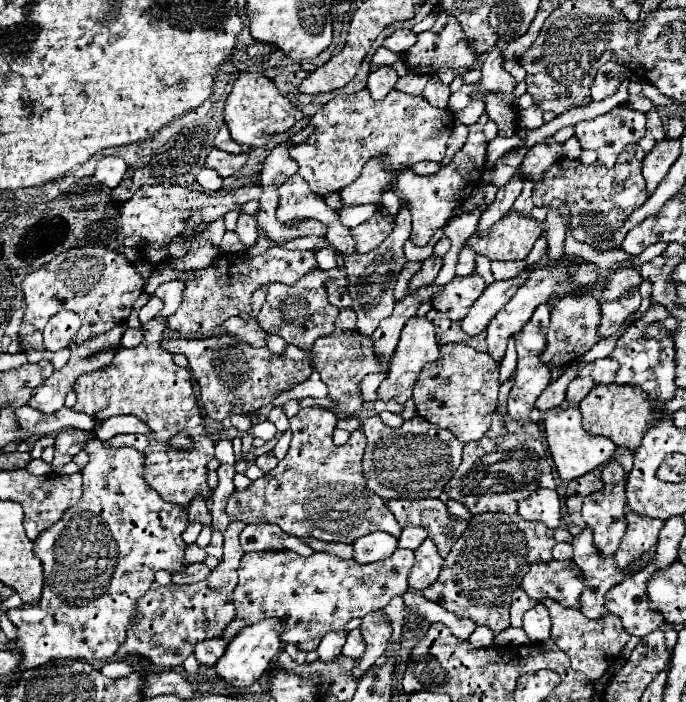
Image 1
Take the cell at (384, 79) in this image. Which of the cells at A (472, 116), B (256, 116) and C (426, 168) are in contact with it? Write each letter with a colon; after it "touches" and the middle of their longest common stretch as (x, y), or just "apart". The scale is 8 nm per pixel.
A: apart
B: apart
C: apart

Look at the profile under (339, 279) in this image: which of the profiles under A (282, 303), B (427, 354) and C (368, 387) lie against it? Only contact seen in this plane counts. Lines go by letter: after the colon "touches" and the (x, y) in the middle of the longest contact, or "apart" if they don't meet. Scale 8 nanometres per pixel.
A: touches (327, 293)
B: apart
C: apart

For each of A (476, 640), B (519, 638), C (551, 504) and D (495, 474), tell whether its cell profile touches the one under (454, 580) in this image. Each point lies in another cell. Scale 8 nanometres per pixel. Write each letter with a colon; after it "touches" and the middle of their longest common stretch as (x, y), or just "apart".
A: touches (489, 628)
B: touches (503, 630)
C: touches (534, 521)
D: touches (495, 511)

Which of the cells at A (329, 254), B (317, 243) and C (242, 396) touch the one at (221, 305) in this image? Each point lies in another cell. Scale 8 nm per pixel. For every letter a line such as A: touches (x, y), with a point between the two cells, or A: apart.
A: touches (315, 259)
B: touches (295, 249)
C: touches (192, 335)

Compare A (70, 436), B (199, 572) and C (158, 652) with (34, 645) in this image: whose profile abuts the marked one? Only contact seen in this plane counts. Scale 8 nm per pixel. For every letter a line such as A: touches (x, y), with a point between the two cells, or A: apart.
A: touches (87, 441)
B: touches (178, 570)
C: touches (132, 619)

